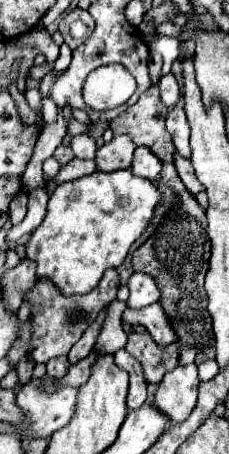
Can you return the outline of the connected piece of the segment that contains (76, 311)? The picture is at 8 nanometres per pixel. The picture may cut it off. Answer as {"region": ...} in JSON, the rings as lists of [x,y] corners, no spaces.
{"region":[[[107,269],[101,277],[99,285],[83,295],[63,295],[51,279],[43,277],[37,281],[31,293],[27,293],[25,299],[31,301],[31,317],[33,317],[33,337],[31,337],[31,349],[29,357],[33,357],[37,363],[47,363],[51,357],[67,355],[71,347],[81,339],[83,331],[93,323],[97,313],[109,305],[119,289],[119,273],[117,269]]]}

